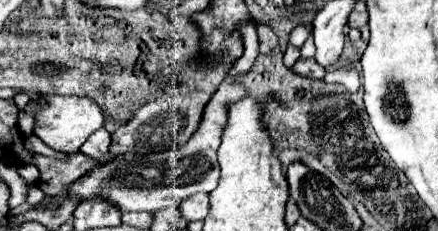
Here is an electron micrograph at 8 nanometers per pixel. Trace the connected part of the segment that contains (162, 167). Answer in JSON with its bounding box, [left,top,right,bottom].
[68,17,258,211]

